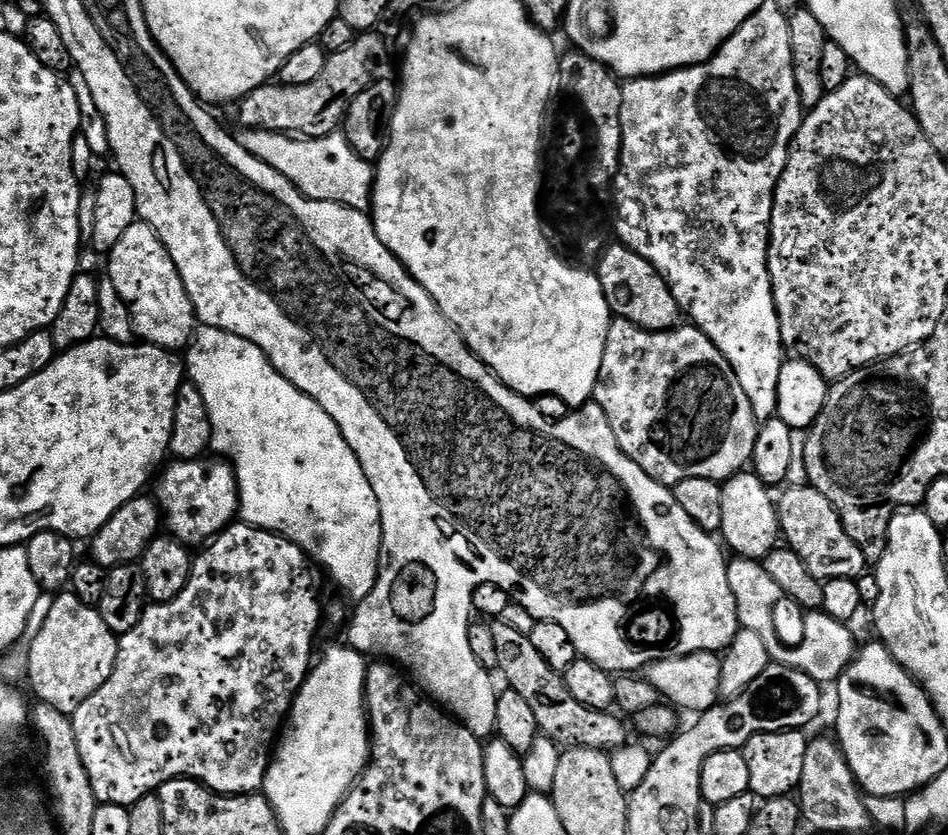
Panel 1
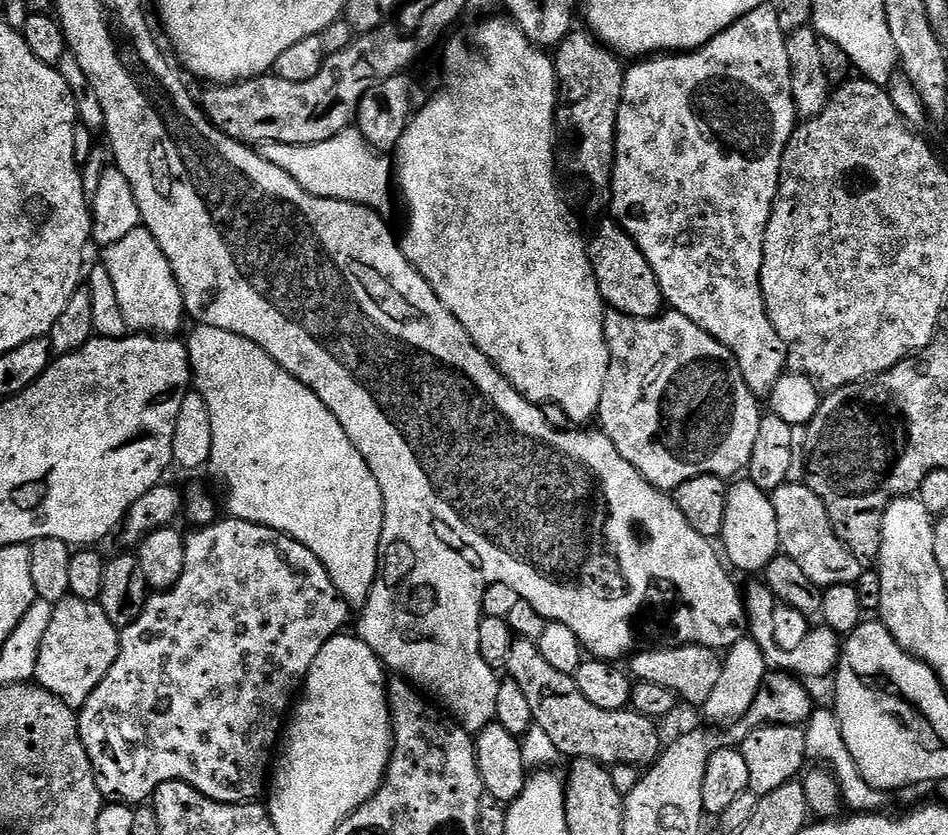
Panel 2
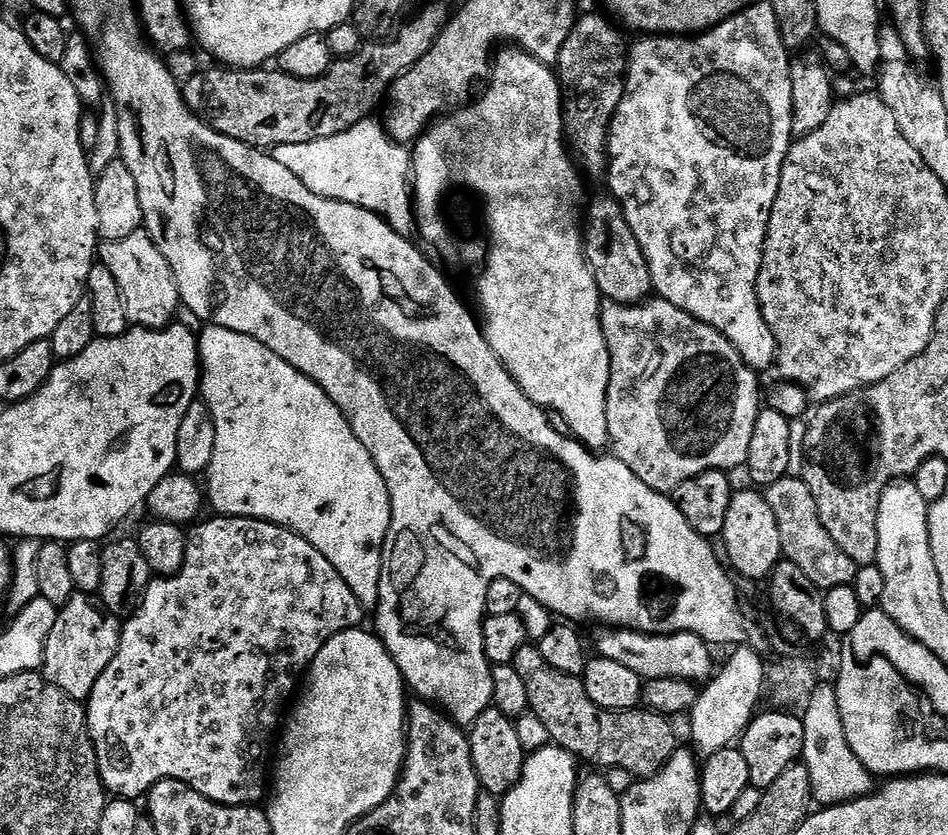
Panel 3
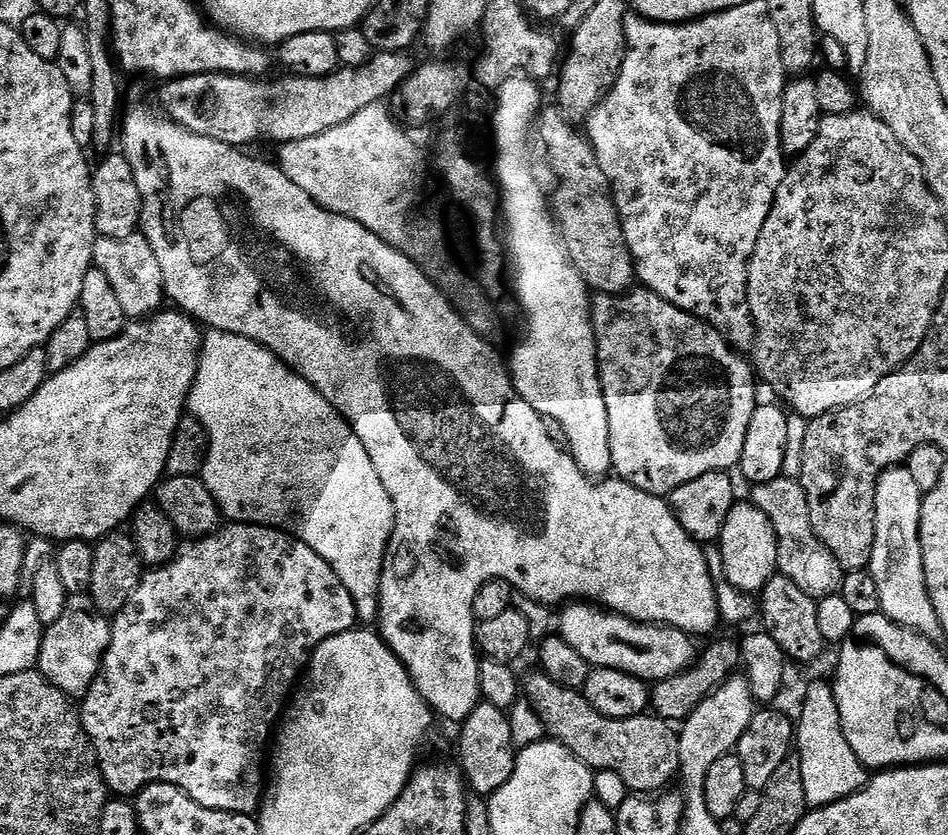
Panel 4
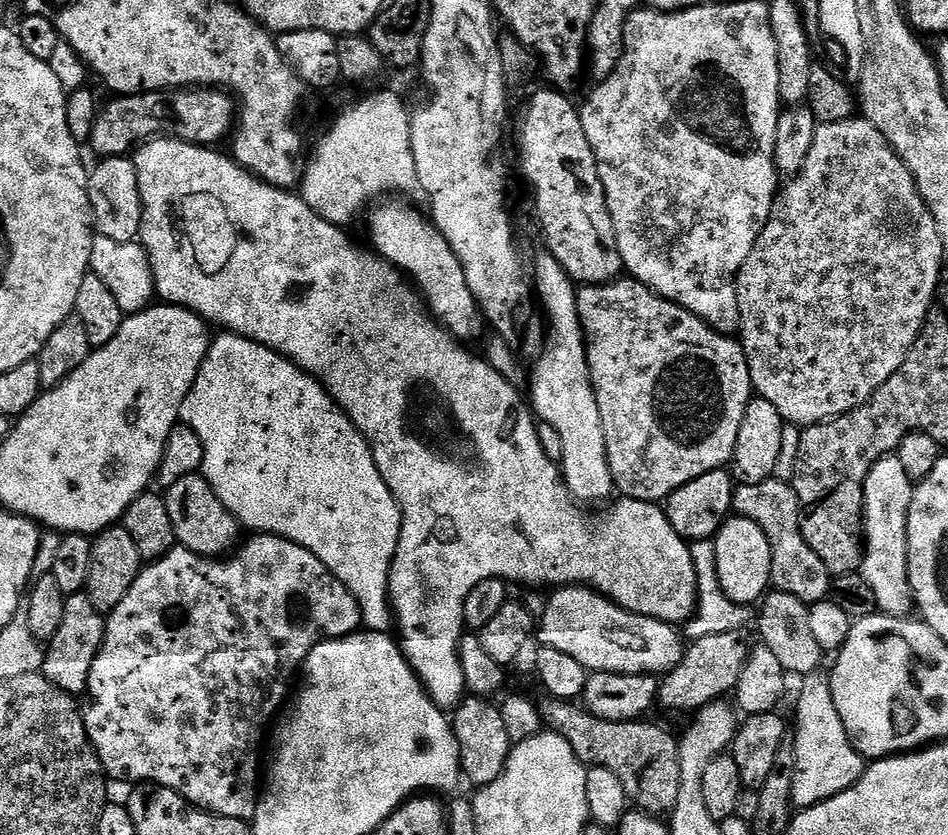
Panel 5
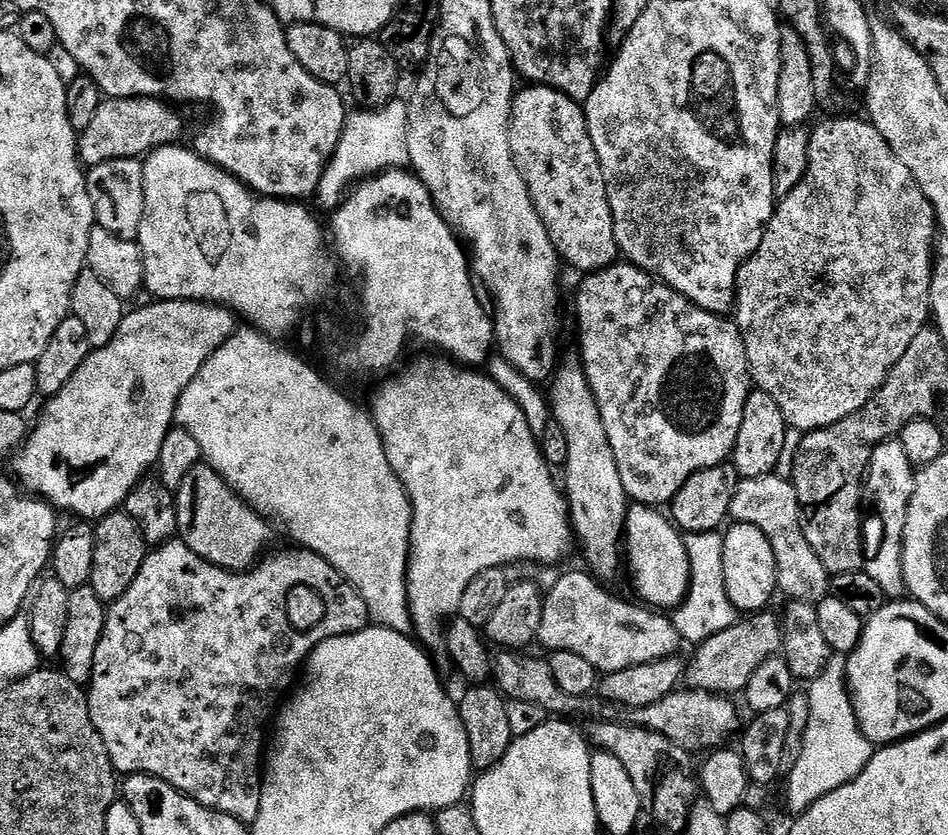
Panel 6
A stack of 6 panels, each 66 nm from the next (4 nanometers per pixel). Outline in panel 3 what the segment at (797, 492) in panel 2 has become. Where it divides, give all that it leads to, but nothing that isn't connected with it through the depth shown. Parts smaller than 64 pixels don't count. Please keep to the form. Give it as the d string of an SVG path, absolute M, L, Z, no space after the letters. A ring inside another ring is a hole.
M785 478L774 482L763 493L763 498L770 510L774 510L774 518L778 522L780 547L787 563L798 566L798 570L802 570L813 589L846 588L855 581L858 565L846 558L846 554L842 554L834 538L826 534L818 514L816 499L804 485L803 479Z

